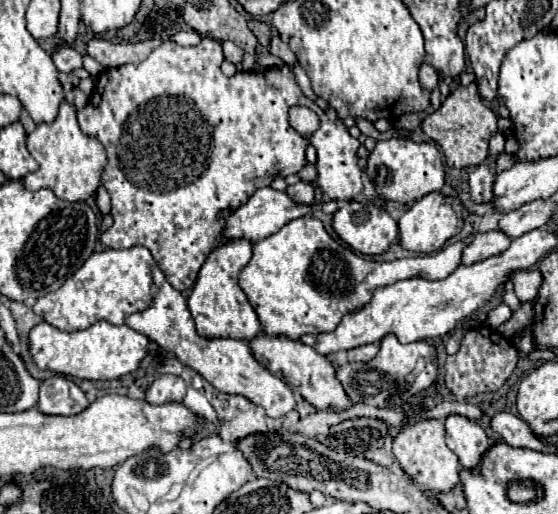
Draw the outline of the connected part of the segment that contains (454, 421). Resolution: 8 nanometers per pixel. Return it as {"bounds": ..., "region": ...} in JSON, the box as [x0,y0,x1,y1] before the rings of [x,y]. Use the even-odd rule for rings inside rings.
{"bounds":[446,414,490,468],"region":[[[460,414],[446,416],[446,444],[464,468],[478,466],[482,454],[490,446],[486,432],[476,422]]]}

